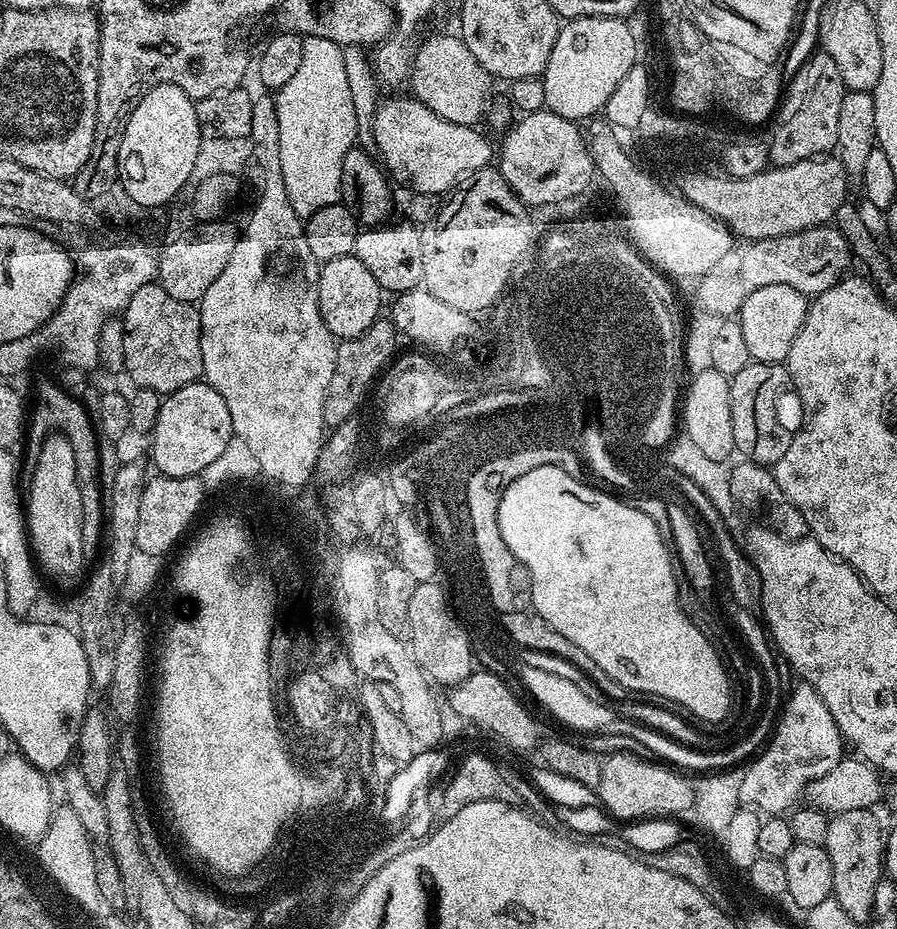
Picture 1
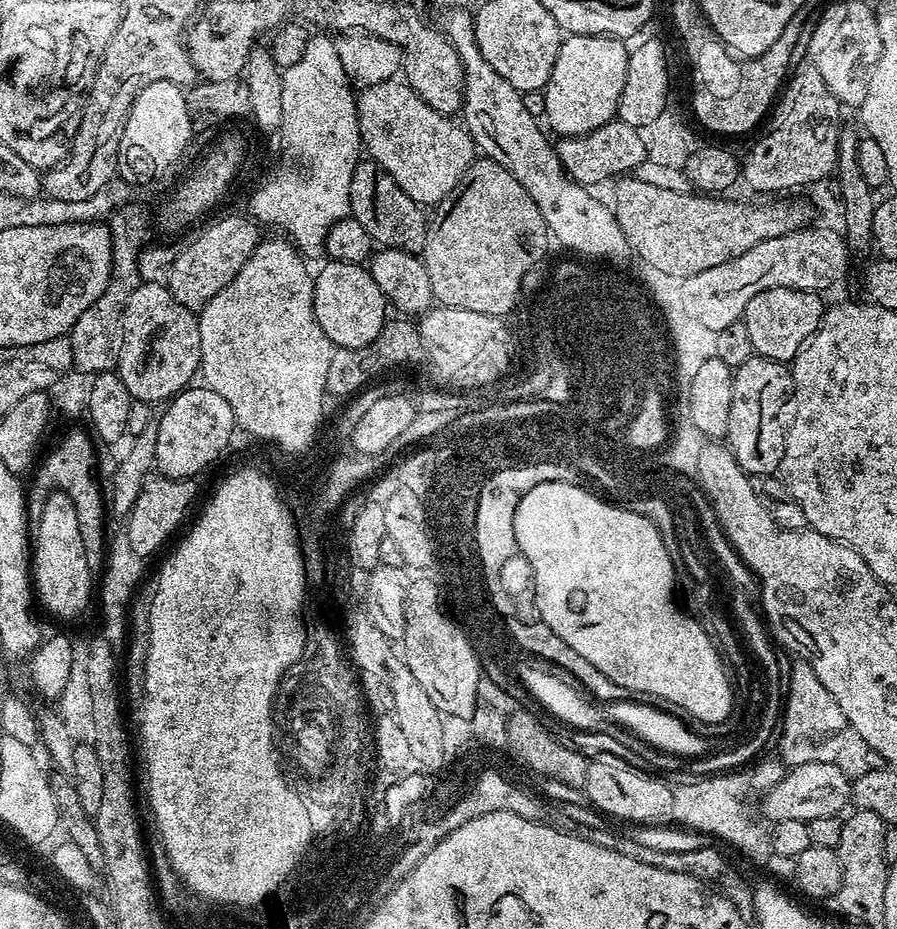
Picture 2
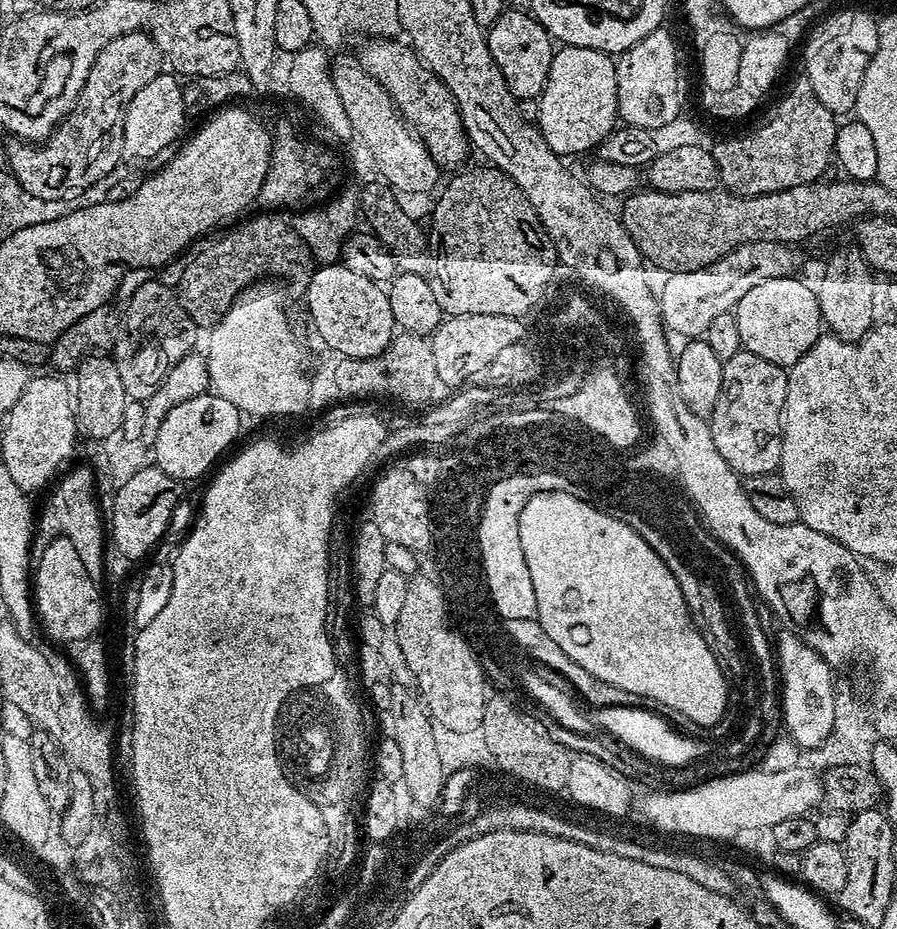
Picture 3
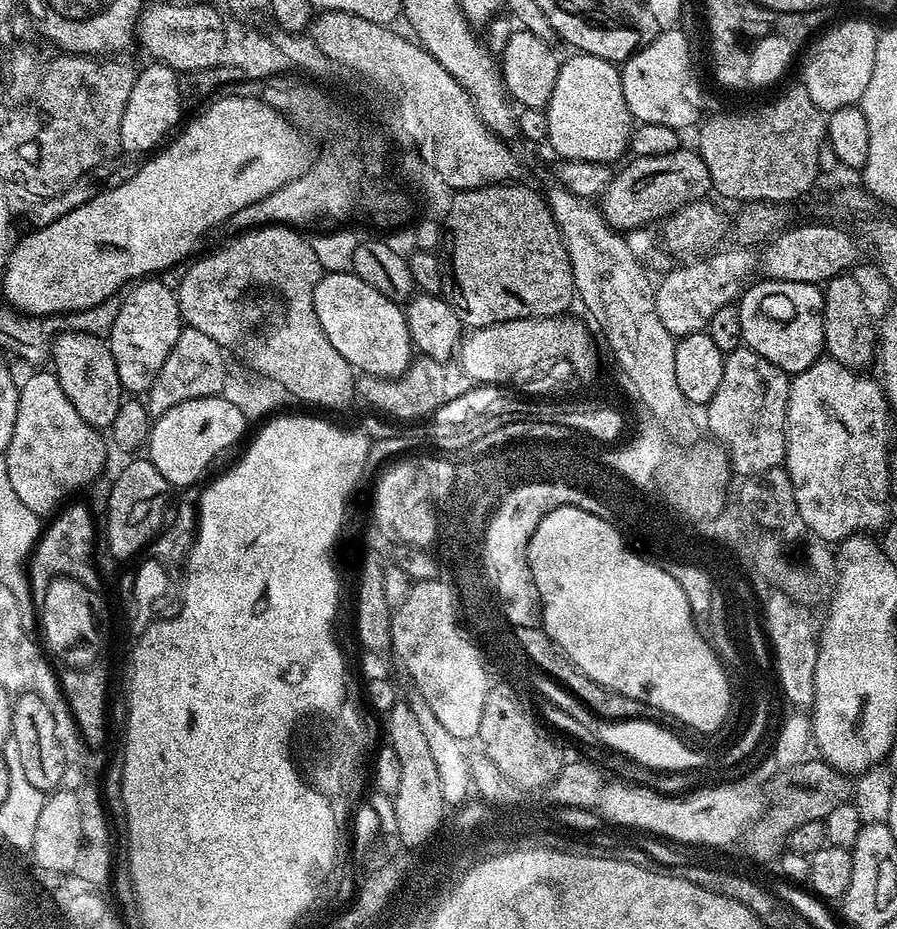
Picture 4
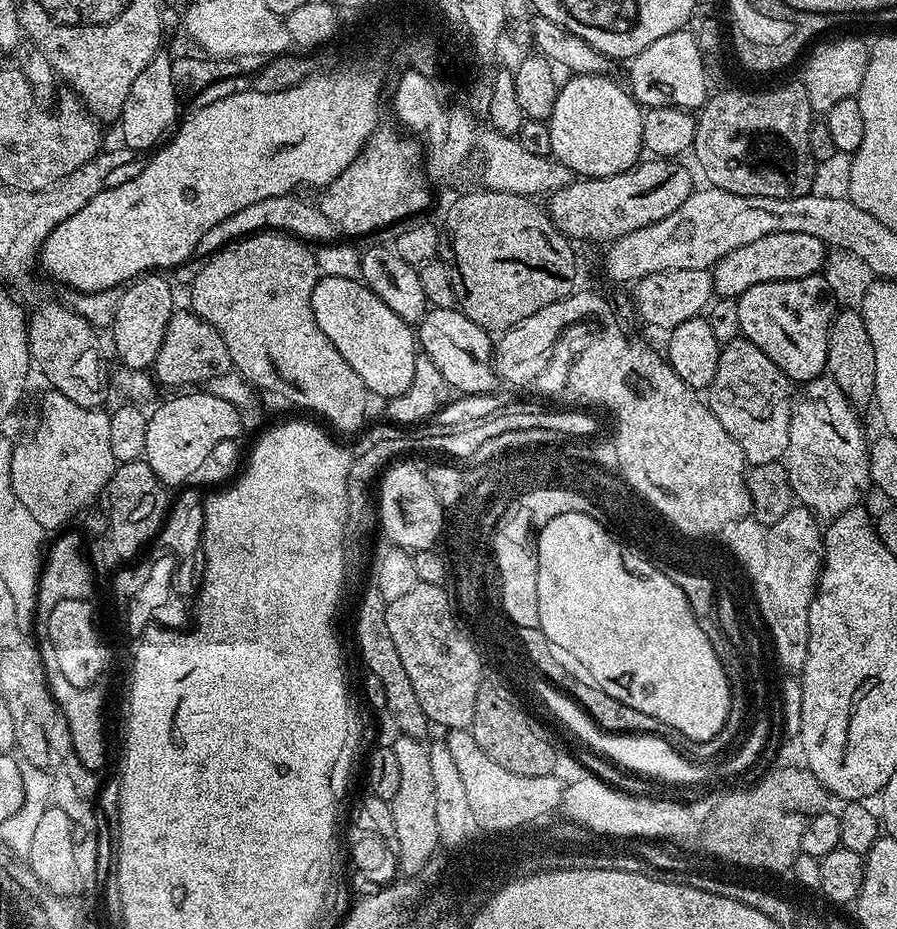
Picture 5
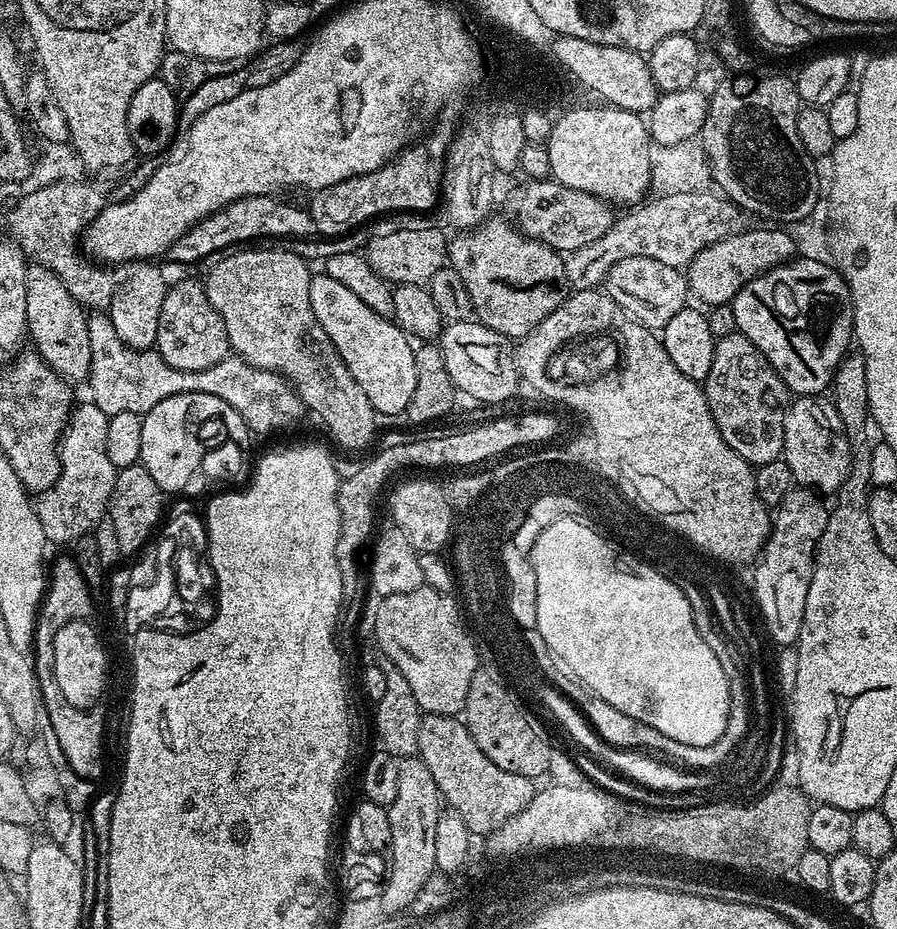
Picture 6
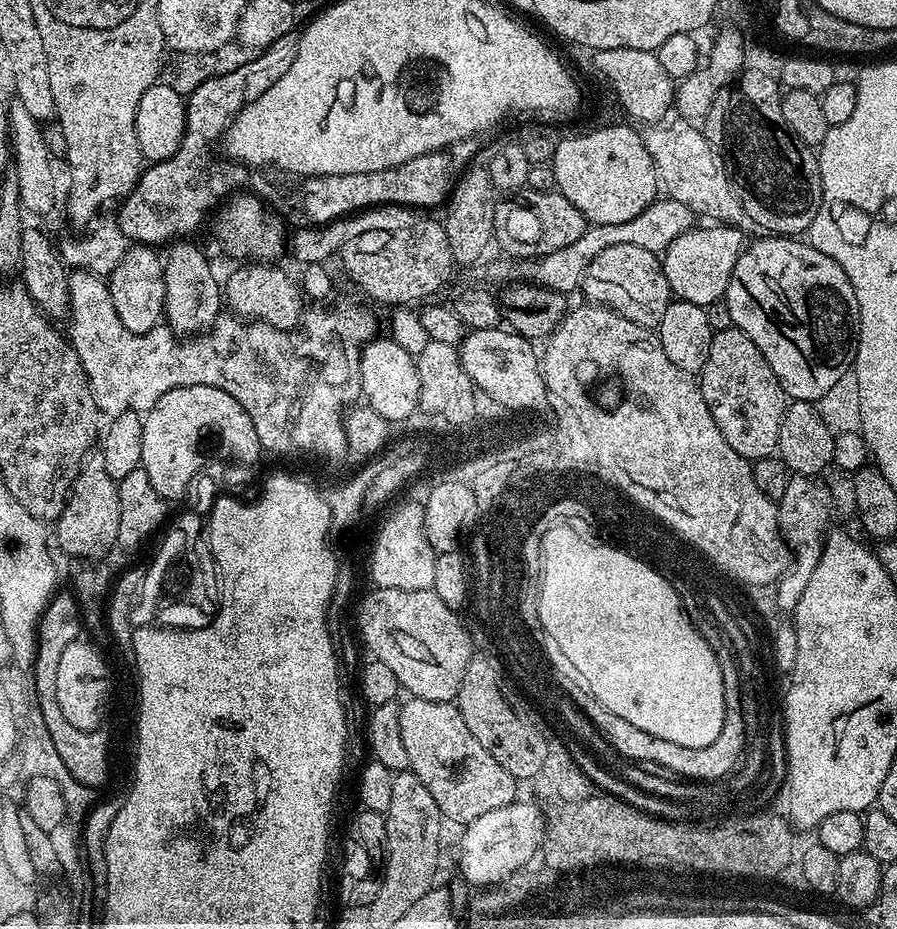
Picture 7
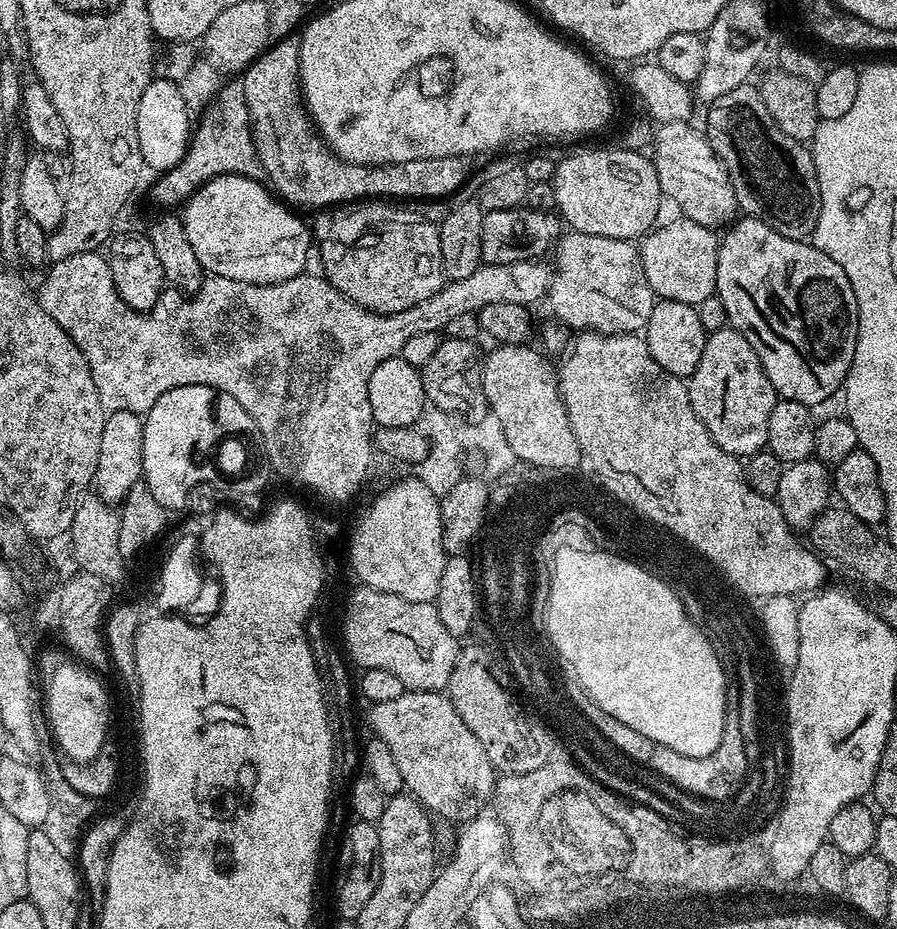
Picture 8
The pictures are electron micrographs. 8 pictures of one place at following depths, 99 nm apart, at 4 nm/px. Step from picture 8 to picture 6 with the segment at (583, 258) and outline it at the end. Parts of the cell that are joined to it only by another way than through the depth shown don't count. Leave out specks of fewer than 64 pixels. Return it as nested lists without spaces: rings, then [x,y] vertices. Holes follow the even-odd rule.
[[[622,258],[622,262],[616,262],[610,266],[608,277],[605,278],[602,285],[603,291],[607,292],[618,306],[622,306],[624,311],[632,317],[638,324],[644,325],[649,330],[662,330],[678,310],[686,307],[690,300],[688,291],[688,278],[681,269],[674,266],[666,266],[666,262],[654,262],[654,258]]]

